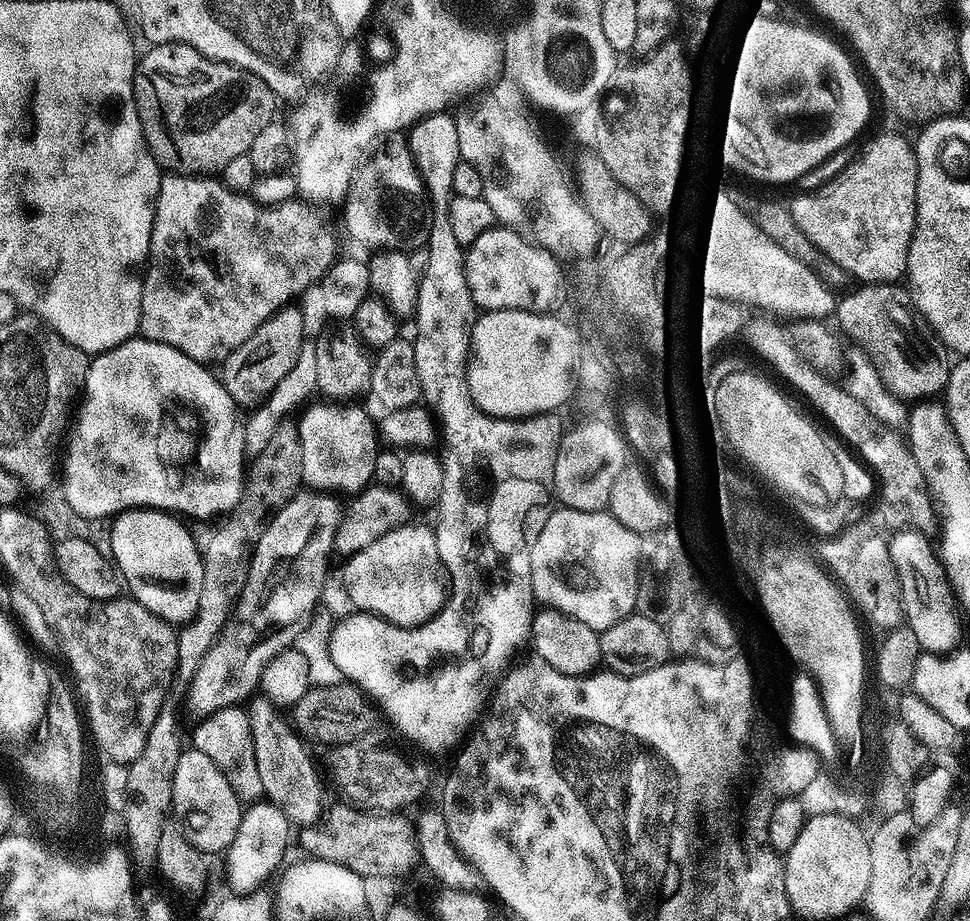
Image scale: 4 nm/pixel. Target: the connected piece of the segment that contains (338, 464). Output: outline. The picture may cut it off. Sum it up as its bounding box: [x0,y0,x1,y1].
[298,402,378,494]

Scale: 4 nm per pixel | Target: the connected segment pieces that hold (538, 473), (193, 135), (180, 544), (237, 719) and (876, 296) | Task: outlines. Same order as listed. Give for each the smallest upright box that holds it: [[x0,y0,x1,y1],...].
[[328,260,557,756],[138,44,278,177],[109,508,204,626],[191,707,264,802],[836,283,954,402]]

